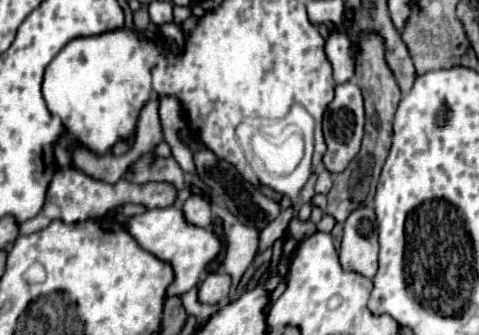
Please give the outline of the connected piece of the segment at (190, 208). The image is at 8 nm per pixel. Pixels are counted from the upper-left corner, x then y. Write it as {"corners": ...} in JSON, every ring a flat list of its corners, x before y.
{"corners":[[191,196,183,204,183,216,187,224,209,228,211,226,211,206,203,196]]}

